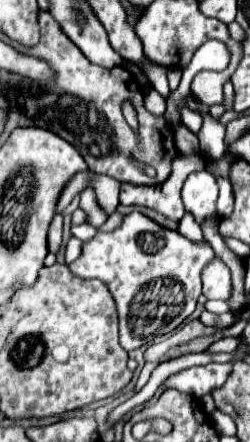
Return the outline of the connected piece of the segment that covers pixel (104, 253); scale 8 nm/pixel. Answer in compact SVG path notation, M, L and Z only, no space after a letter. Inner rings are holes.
M131 211L125 215L123 225L111 233L99 231L91 241L83 245L83 253L77 261L69 265L73 275L83 279L101 279L115 303L119 313L119 339L121 347L125 351L139 349L141 345L151 343L151 339L167 335L175 331L193 311L197 305L197 299L201 295L201 269L205 263L209 263L213 257L213 247L209 241L205 243L193 243L185 239L177 229L161 227L157 221L149 219L141 211Z

